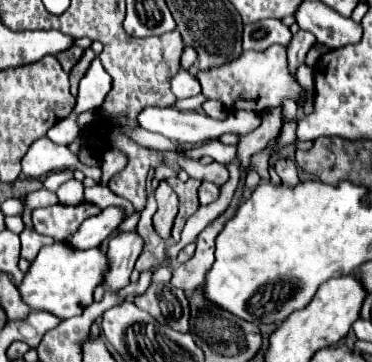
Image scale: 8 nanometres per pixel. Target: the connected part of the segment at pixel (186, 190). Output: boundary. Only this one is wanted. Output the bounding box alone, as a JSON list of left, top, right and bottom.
[165,177,201,241]

